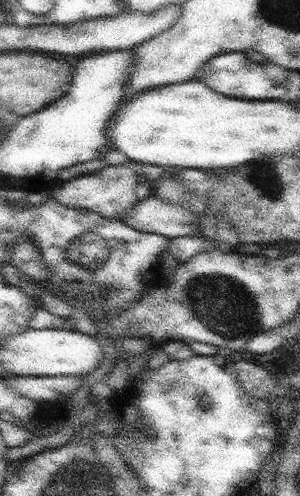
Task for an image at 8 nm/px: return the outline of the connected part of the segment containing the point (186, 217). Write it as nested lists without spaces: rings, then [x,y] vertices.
[[[150,191],[150,198],[146,197],[143,201],[140,201],[130,213],[124,213],[122,218],[125,224],[130,227],[140,230],[144,233],[159,233],[166,236],[168,239],[178,238],[178,237],[192,237],[198,234],[200,230],[200,223],[198,223],[197,218],[190,212],[185,206],[180,206],[176,204],[168,204],[167,202],[162,202],[159,198]]]

